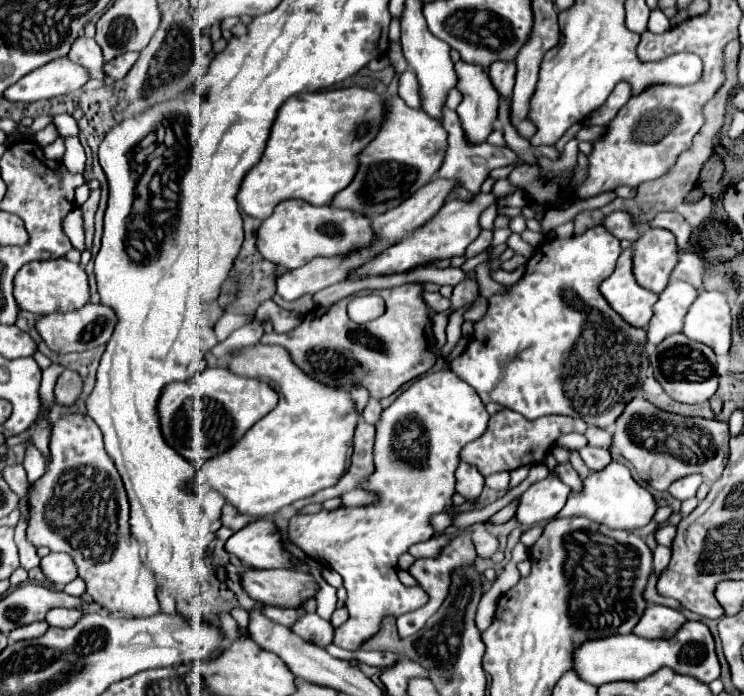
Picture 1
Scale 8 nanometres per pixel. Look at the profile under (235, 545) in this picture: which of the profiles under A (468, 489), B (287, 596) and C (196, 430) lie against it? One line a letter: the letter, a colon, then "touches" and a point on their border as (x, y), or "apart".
A: apart
B: touches (270, 568)
C: apart

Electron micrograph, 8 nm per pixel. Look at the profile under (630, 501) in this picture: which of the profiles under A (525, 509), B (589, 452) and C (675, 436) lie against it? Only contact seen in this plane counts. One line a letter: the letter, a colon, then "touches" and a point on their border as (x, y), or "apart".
A: touches (564, 504)
B: touches (602, 468)
C: touches (646, 486)

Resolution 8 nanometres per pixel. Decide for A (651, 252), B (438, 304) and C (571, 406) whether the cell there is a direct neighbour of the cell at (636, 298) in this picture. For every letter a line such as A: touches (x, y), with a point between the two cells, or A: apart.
A: touches (636, 279)
B: apart
C: touches (609, 303)

